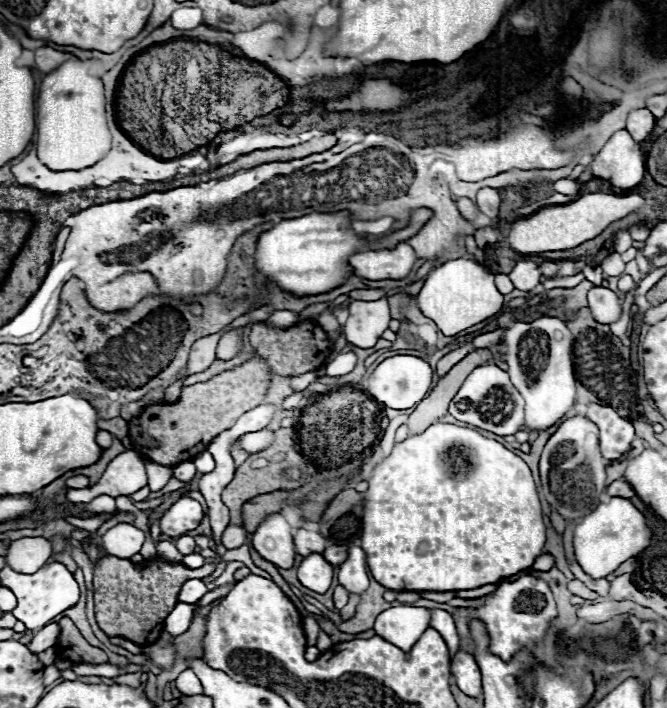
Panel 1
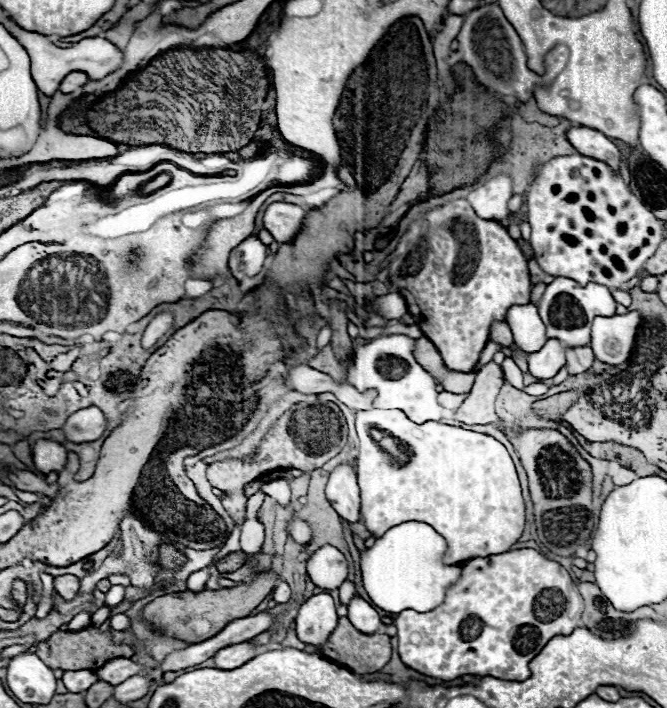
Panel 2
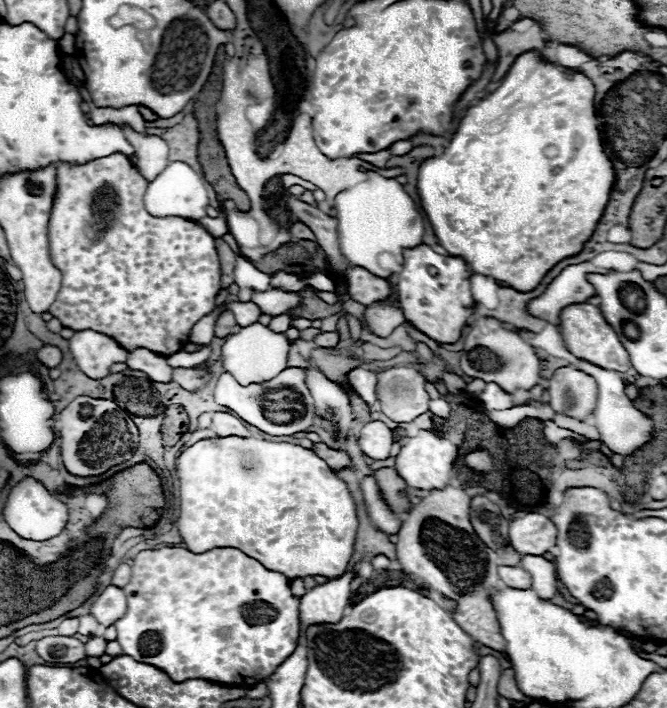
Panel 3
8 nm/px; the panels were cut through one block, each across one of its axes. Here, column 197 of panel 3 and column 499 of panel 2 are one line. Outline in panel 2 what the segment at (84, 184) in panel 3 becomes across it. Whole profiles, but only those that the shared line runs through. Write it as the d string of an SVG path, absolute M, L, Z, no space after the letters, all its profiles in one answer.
M454 200L420 214L408 226L396 250L384 260L382 268L386 270L390 284L404 296L408 312L414 316L424 336L438 348L444 364L454 372L472 372L486 342L490 340L492 324L506 322L510 306L528 304L534 286L530 282L528 260L524 258L518 242L510 238L508 230L500 222L476 216L468 200Z

